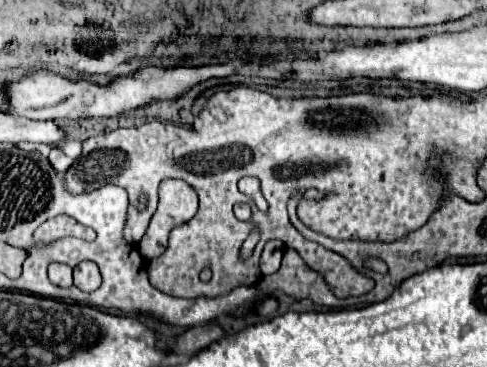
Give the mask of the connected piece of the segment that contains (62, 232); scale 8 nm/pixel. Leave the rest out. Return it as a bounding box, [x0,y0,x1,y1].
[33,216,93,244]

